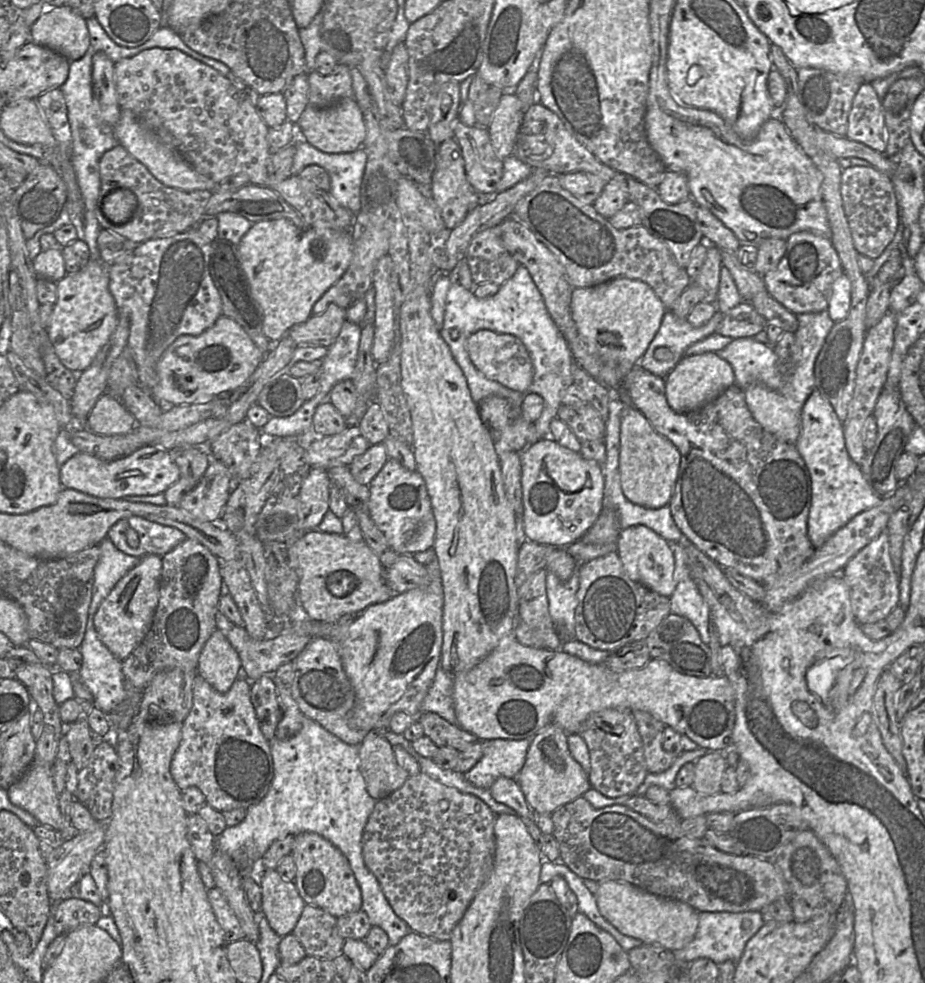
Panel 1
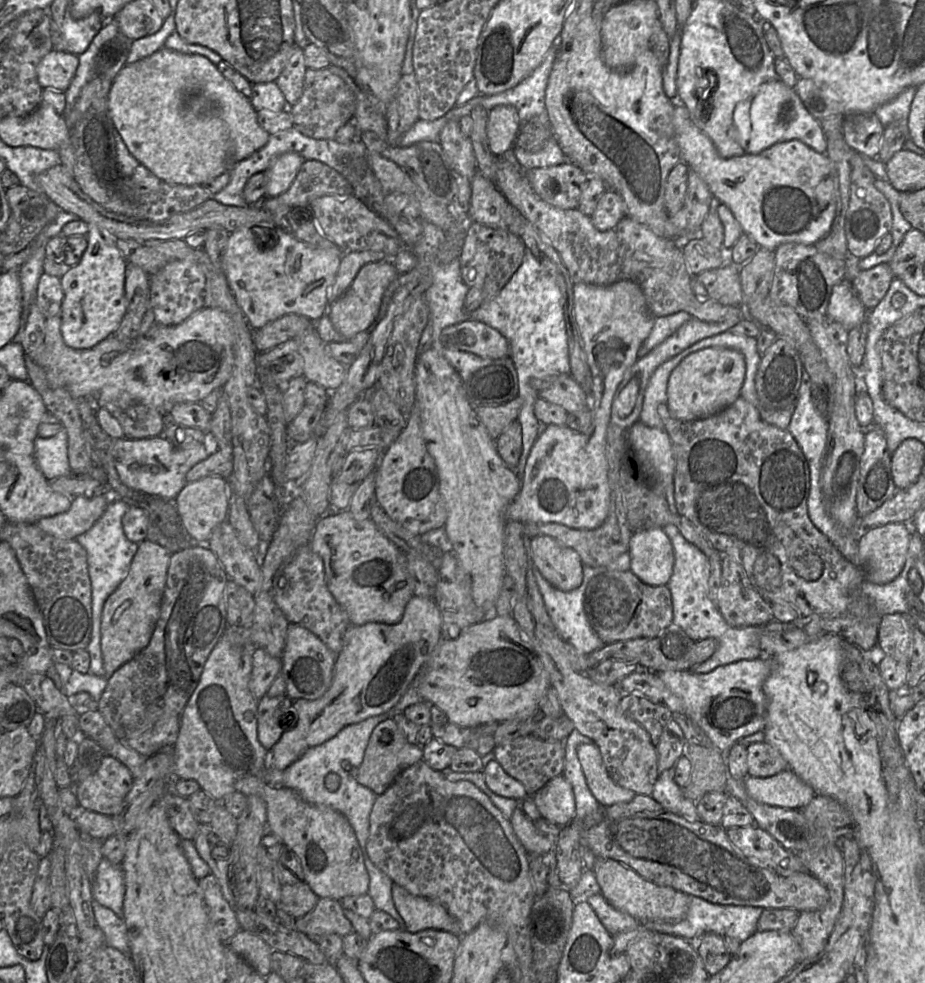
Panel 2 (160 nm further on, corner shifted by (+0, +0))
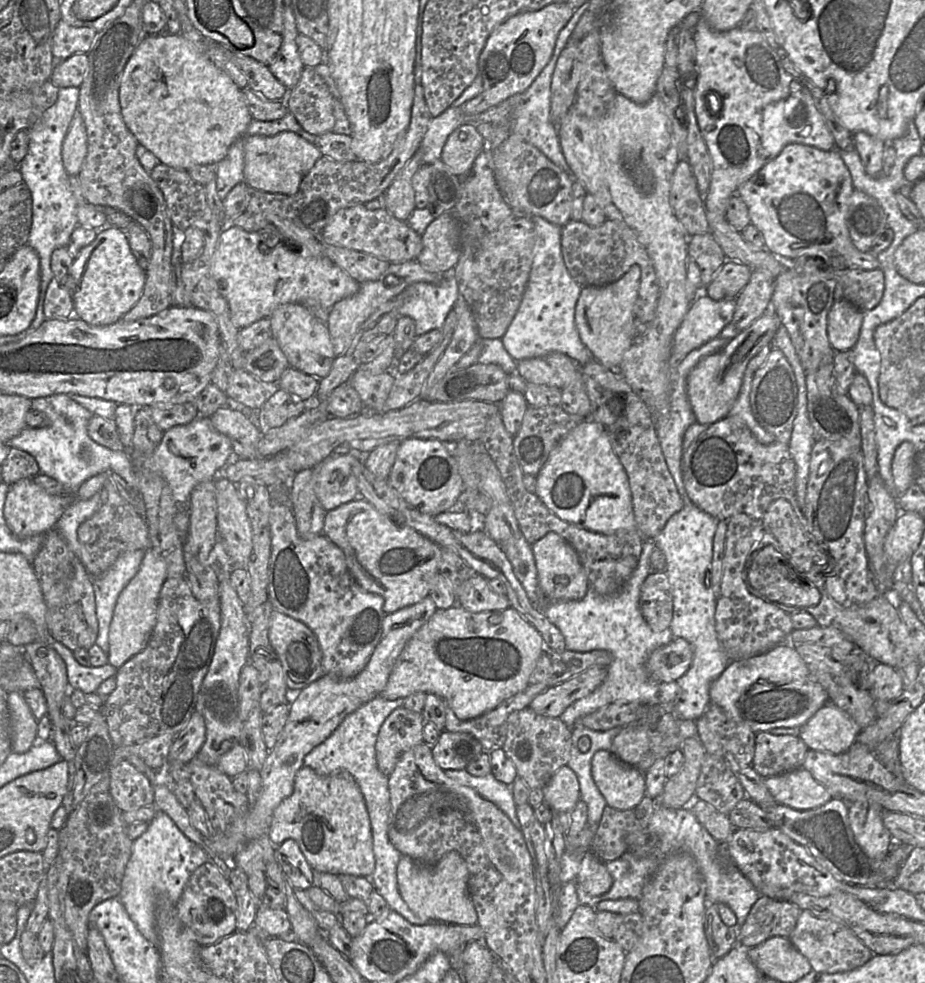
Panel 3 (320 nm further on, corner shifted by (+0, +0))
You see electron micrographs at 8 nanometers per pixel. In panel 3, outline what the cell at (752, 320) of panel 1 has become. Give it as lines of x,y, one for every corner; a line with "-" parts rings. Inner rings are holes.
607,219
602,225
592,227
582,220
569,220
561,227
561,250
570,276
582,287
613,283
619,280
632,265
638,265
641,273
634,314
642,323
653,320
660,295
656,272
637,234
625,223

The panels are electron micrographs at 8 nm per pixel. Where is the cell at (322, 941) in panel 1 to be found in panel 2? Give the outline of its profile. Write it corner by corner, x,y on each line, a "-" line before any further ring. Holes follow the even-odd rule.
331,898
319,899
308,914
294,920
293,927
310,938
330,933
343,938
353,931
351,922
343,913
341,902

